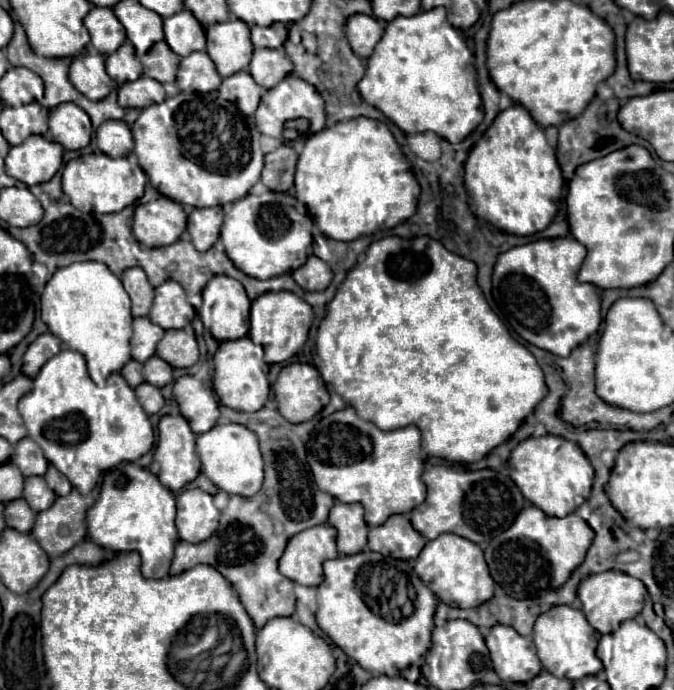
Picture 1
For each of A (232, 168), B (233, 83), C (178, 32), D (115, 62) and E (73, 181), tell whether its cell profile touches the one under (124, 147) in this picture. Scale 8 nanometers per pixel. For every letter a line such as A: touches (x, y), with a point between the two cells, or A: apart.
A: touches (132, 139)
B: apart
C: apart
D: apart
E: touches (110, 156)

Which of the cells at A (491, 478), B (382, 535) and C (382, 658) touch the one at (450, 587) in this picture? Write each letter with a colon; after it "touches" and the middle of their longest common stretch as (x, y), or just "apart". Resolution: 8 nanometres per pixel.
A: touches (457, 534)
B: touches (420, 550)
C: touches (424, 582)

